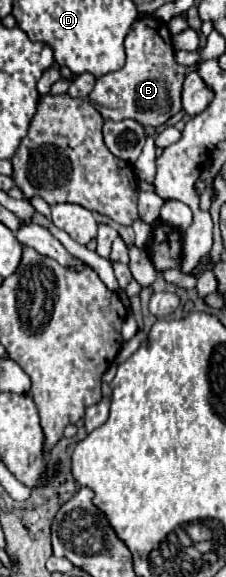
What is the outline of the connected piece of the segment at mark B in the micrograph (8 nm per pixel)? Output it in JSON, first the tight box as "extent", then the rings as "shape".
{"extent":[89,16,197,128],"shape":[[[153,16],[137,18],[131,24],[129,34],[125,36],[125,54],[127,60],[121,70],[97,78],[97,84],[89,94],[89,102],[107,120],[133,118],[143,126],[157,128],[181,110],[181,84],[185,74],[197,66],[187,68],[175,62],[169,28],[165,22],[159,22]]]}

